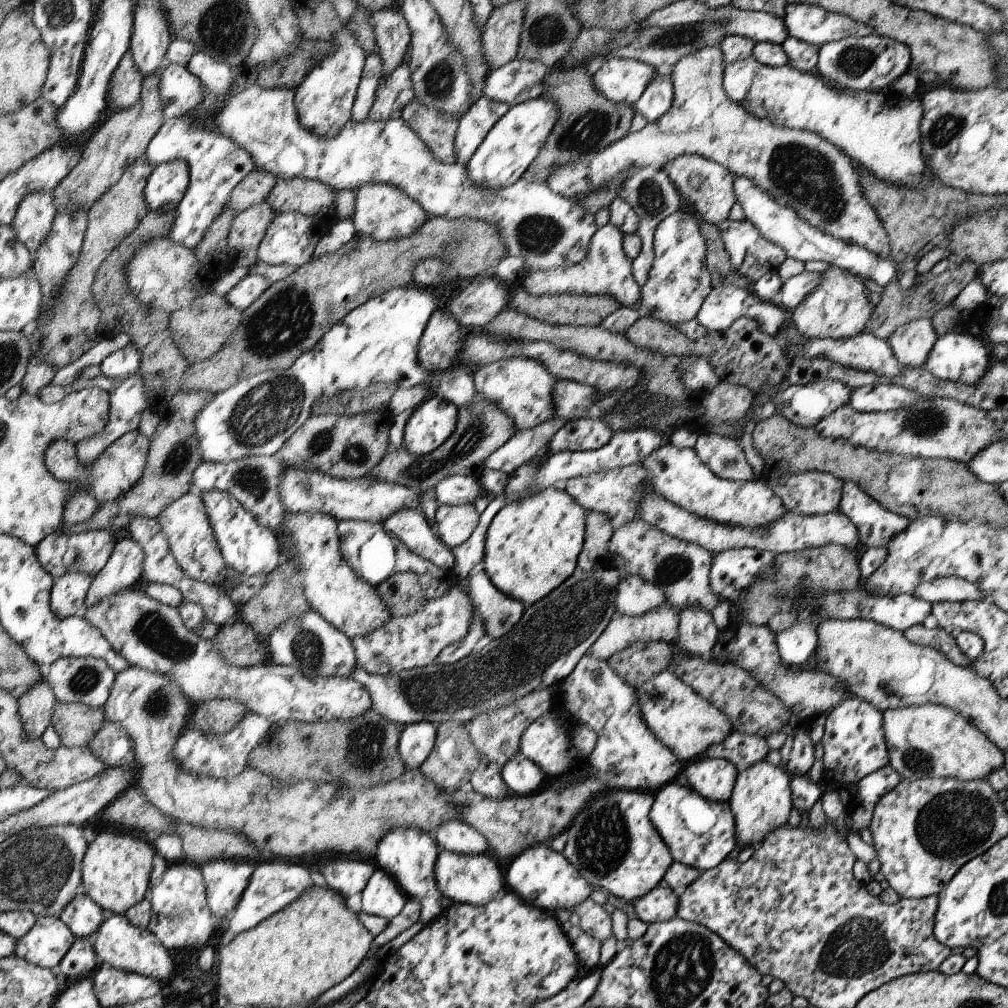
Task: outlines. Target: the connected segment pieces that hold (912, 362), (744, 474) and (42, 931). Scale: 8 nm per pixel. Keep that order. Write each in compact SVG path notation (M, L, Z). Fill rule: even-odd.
M923 317L906 322L904 326L894 330L888 338L888 344L902 367L924 367L930 348L936 340L931 320Z
M700 429L695 445L698 457L722 479L732 481L758 480L747 462L743 448L736 439Z
M54 916L38 917L34 927L16 940L15 956L47 968L60 965L76 943L69 926Z

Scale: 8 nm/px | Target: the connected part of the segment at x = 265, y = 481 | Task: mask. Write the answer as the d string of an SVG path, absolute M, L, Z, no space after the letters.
M273 455L244 457L228 464L203 462L192 474L191 492L202 495L210 490L228 492L245 510L256 516L258 524L278 532L278 526L284 522L287 514L278 490L284 468L284 464Z

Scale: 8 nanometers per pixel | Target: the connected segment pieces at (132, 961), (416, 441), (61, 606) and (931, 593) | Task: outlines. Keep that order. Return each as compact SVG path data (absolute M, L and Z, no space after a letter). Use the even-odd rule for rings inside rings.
M107 914L105 920L98 926L98 930L92 934L92 943L99 964L106 962L113 968L138 972L142 976L152 976L154 980L160 980L166 989L172 990L170 976L174 974L172 953L161 944L161 941L147 928L134 925L125 914Z
M437 394L429 395L408 418L403 445L417 457L437 451L457 429L458 407Z
M69 571L61 579L54 580L52 591L53 612L62 616L62 618L82 613L94 577L95 575L92 572Z
M948 576L932 580L918 586L913 592L917 598L935 604L938 602L963 602L984 599L982 588L958 576Z

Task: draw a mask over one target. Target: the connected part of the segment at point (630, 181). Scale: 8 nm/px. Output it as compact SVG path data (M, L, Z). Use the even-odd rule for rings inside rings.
M643 167L642 169L632 171L630 176L622 182L617 197L622 198L624 202L628 202L628 205L636 212L640 220L638 230L636 230L635 234L640 236L641 252L640 255L632 261L632 276L634 276L636 283L642 287L648 282L648 276L654 263L654 230L658 228L658 224L660 224L662 220L667 220L672 212L687 207L681 199L681 195L670 181L670 178L668 178L668 174L666 174L663 169L656 169L654 167Z

